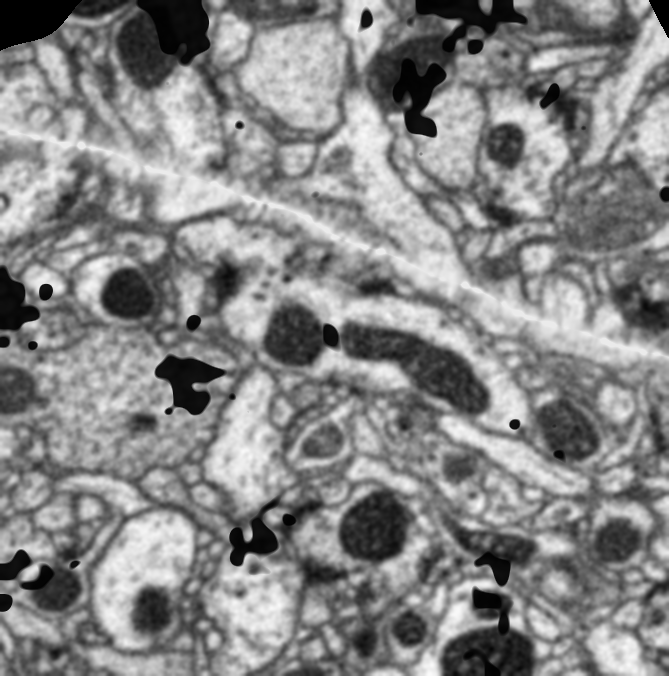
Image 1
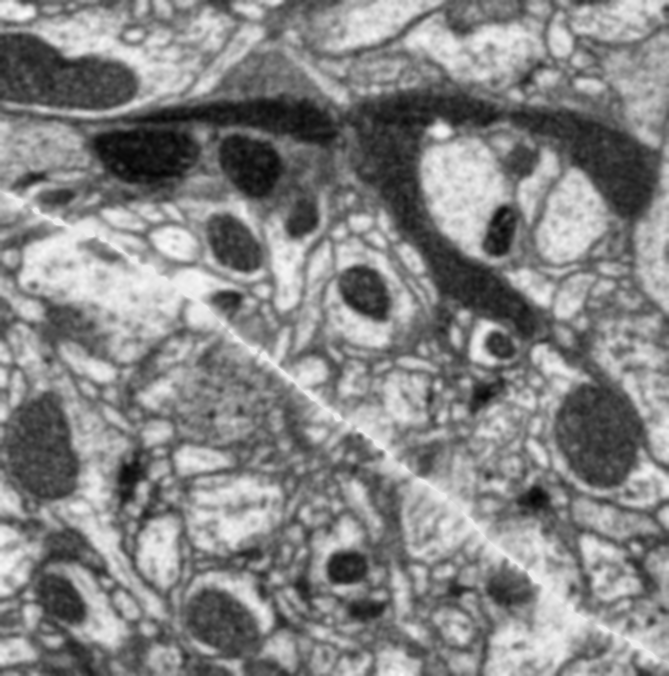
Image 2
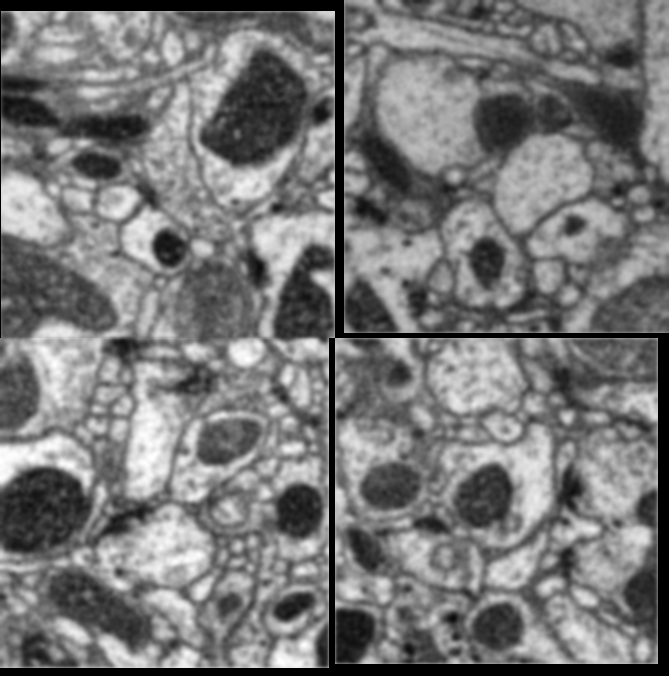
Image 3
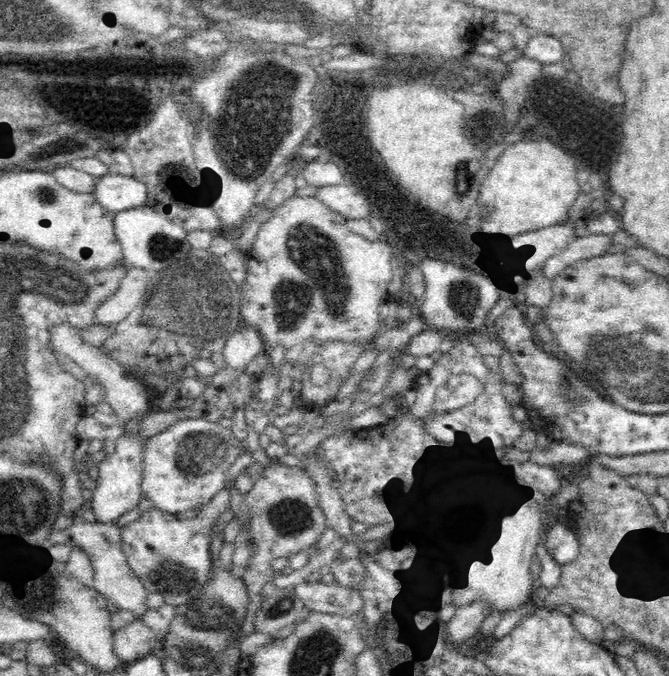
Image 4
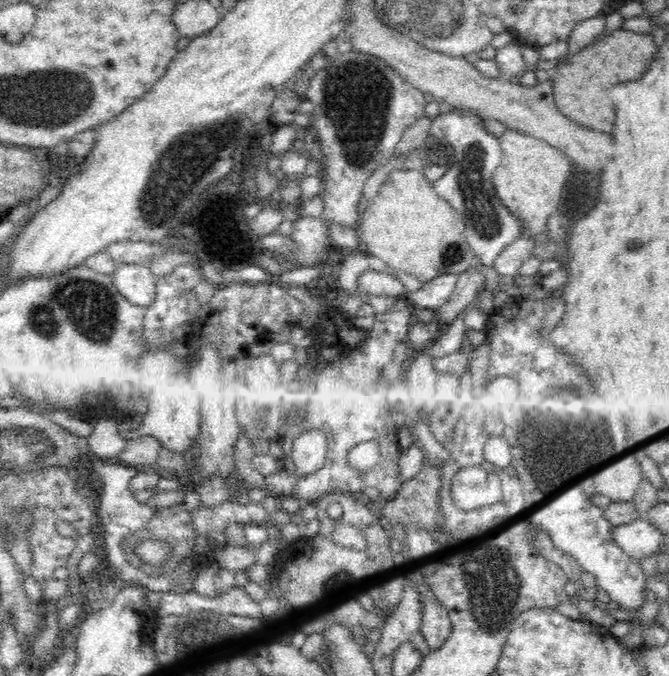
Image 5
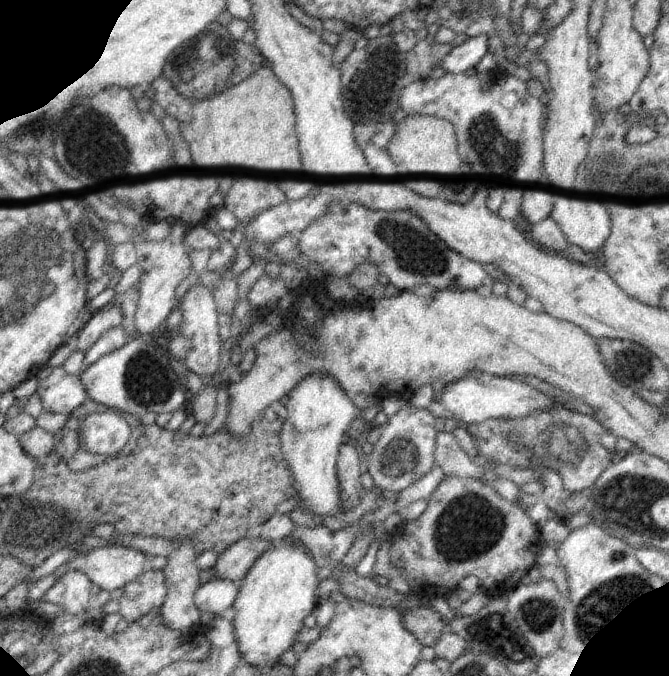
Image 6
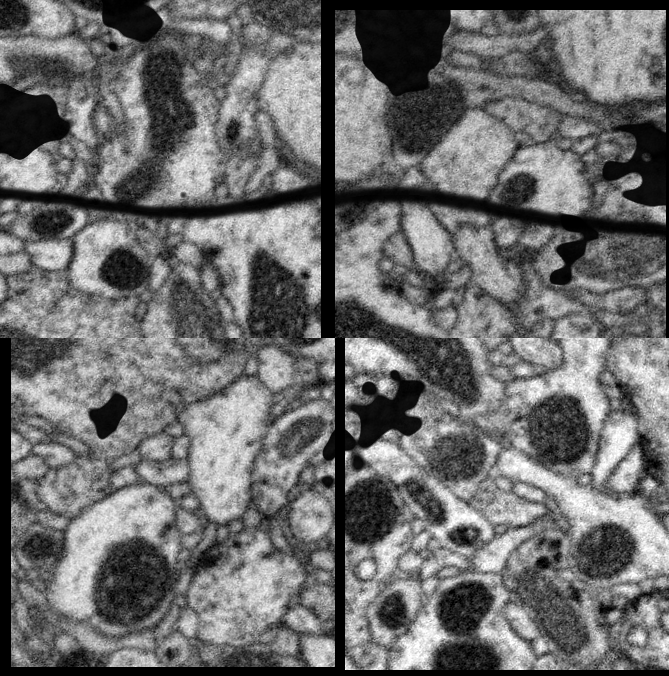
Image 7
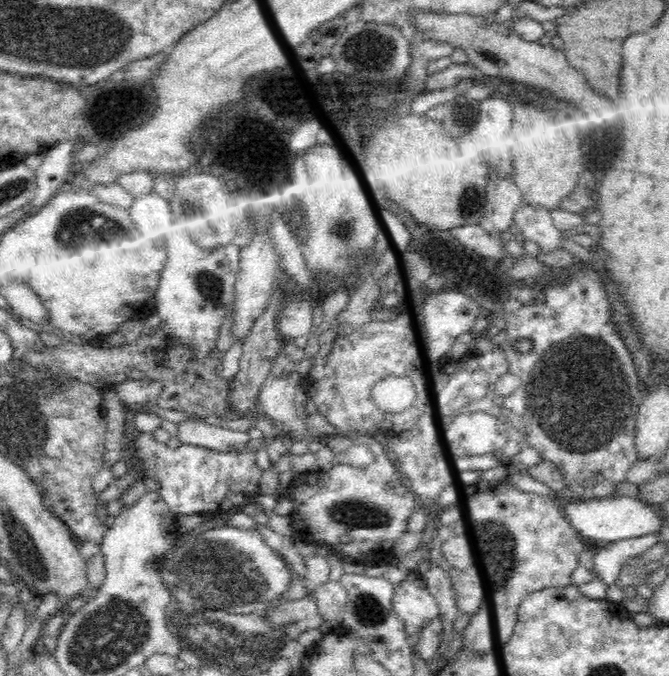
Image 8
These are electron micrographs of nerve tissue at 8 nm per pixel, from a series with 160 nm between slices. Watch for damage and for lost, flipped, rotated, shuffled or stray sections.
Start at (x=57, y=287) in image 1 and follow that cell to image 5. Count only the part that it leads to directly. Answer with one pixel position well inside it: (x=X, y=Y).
(x=137, y=284)

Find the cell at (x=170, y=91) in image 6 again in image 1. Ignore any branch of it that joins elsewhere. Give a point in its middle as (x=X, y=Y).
(x=230, y=44)

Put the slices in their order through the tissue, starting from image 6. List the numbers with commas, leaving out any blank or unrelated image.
6, 1, 7, 3, 4, 2, 8, 5

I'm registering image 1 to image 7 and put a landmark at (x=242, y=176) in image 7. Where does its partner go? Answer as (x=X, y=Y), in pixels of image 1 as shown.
(x=235, y=166)

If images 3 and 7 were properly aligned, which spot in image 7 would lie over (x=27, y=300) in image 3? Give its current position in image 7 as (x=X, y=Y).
(x=37, y=370)

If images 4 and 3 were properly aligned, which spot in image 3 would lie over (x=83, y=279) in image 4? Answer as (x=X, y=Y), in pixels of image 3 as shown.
(x=98, y=300)

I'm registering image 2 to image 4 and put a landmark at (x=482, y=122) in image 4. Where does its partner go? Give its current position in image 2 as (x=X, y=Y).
(x=523, y=162)

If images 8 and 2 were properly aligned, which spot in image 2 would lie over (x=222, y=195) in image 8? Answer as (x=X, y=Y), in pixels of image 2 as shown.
(x=260, y=241)

